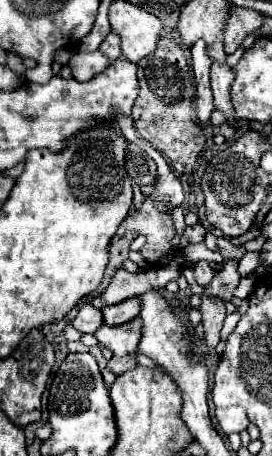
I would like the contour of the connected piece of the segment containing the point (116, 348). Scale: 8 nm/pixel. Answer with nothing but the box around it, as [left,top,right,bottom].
[93,317,156,367]

